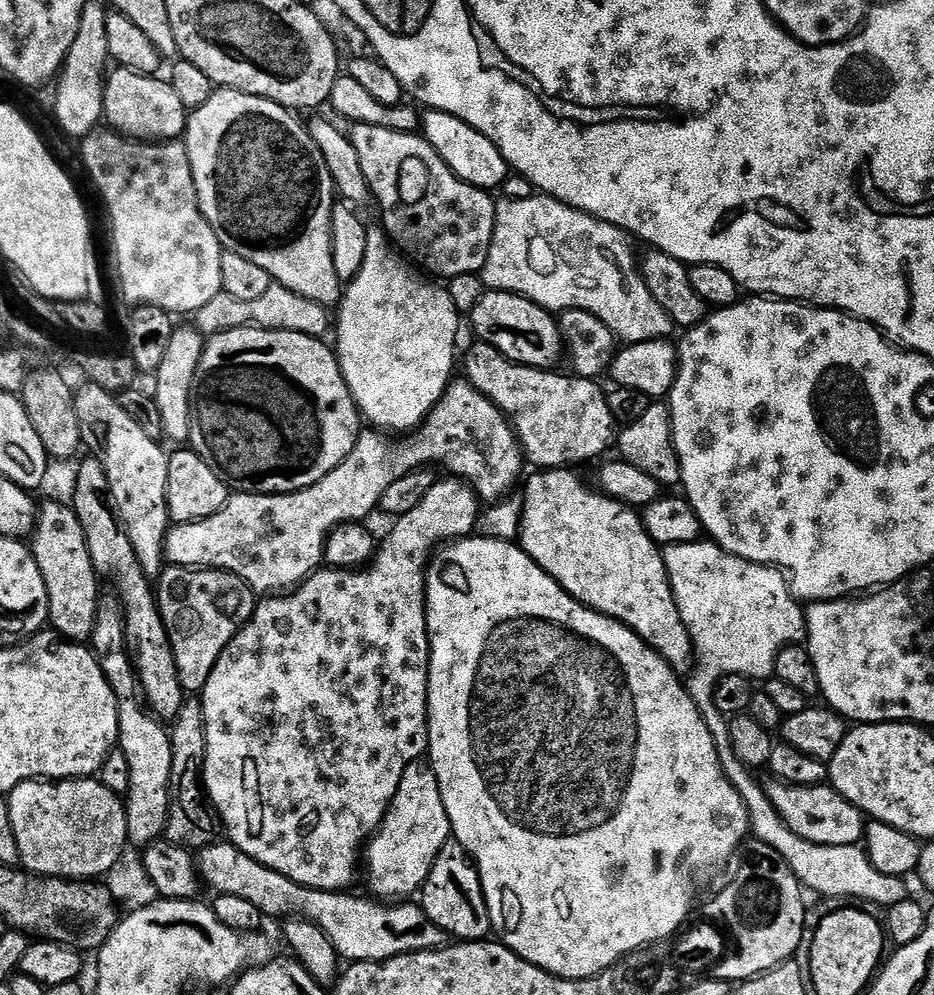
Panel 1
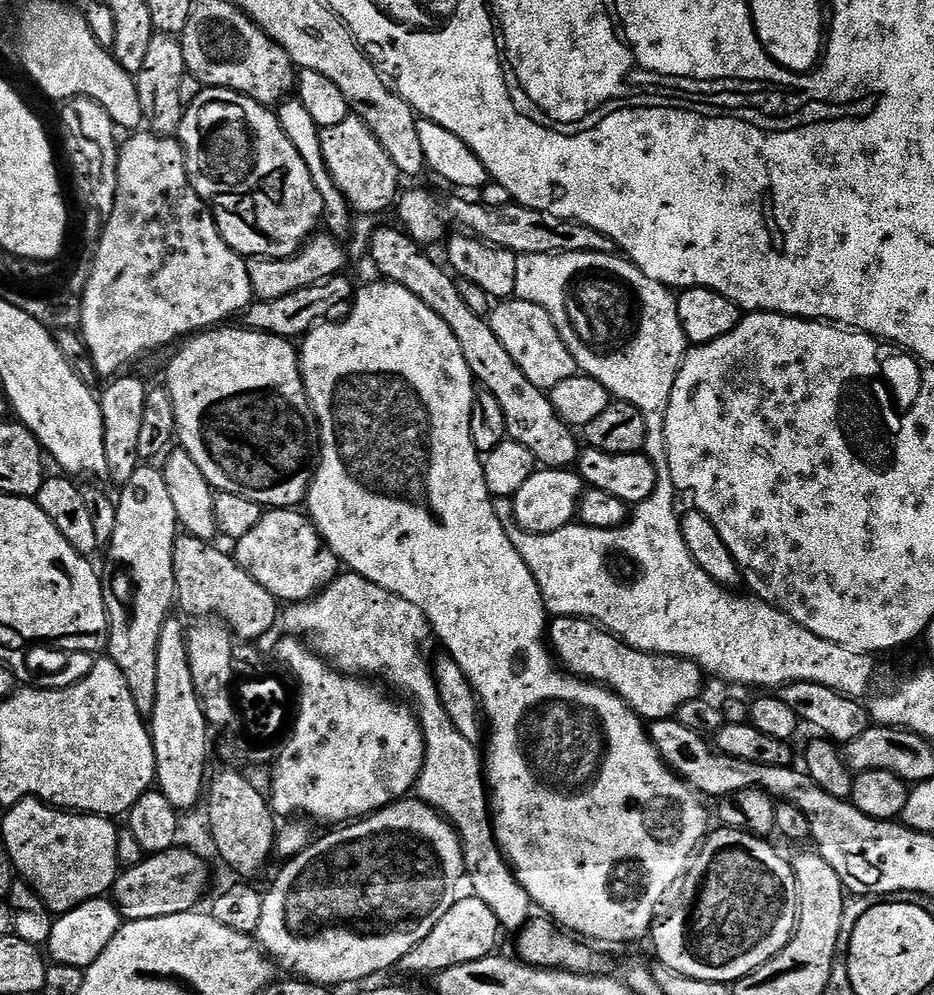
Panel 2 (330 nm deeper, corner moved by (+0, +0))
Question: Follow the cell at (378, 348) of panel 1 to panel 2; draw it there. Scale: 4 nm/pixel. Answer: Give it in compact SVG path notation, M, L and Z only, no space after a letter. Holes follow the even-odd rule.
M391 282L379 283L380 284L368 284L361 290L361 292L359 289L359 291L355 293L354 299L350 304L352 313L350 313L341 324L332 324L333 322L321 322L317 324L311 332L303 337L302 343L304 343L304 345L299 345L298 348L300 376L304 379L306 398L308 399L308 404L312 408L314 427L318 433L318 459L314 465L312 481L308 487L306 515L318 530L320 539L327 544L330 551L336 555L337 560L340 561L341 565L343 565L347 571L356 572L362 578L366 578L370 582L374 582L378 586L382 586L386 590L390 590L402 598L406 598L406 602L418 606L418 610L422 610L422 614L428 619L429 625L434 629L435 639L437 636L437 638L444 643L443 651L451 656L452 661L454 661L454 663L456 663L462 670L462 674L466 674L470 686L476 692L476 699L480 701L482 715L486 721L486 745L488 744L488 756L486 752L486 791L490 801L492 835L496 839L497 847L504 853L504 859L511 865L512 873L516 875L516 881L524 887L526 894L532 900L533 905L535 905L545 917L555 921L561 929L567 930L569 933L575 934L577 937L587 938L592 942L600 942L596 940L605 940L608 944L628 944L631 940L642 939L643 936L645 939L645 937L649 935L654 921L657 919L656 907L663 902L664 895L666 895L675 884L677 887L677 885L681 883L682 877L687 873L690 867L690 861L693 859L694 853L699 849L702 841L705 839L706 833L709 831L710 824L700 824L700 809L704 807L704 804L702 803L701 797L693 792L692 789L689 788L667 764L665 764L664 759L657 754L656 747L652 744L652 739L648 736L645 721L637 716L635 708L629 708L627 702L625 702L621 696L615 696L614 693L609 692L607 688L602 688L598 684L593 684L589 681L580 679L578 676L565 674L563 671L558 670L557 665L554 663L553 653L550 651L549 645L546 643L546 613L544 610L544 603L540 597L540 591L538 590L538 582L534 582L534 574L530 574L530 566L526 566L526 562L522 562L522 554L518 554L518 550L510 542L508 528L498 518L493 497L488 493L486 478L483 476L481 453L477 452L476 447L474 446L474 438L470 438L470 410L472 409L472 403L476 397L477 389L474 387L472 368L466 366L466 356L462 354L462 346L458 346L458 338L454 338L450 326L446 326L446 322L442 322L442 318L438 318L438 314L434 314L434 310L430 310L430 306L426 306L426 302L414 298L414 294L410 294L410 290L406 290L406 286Z

